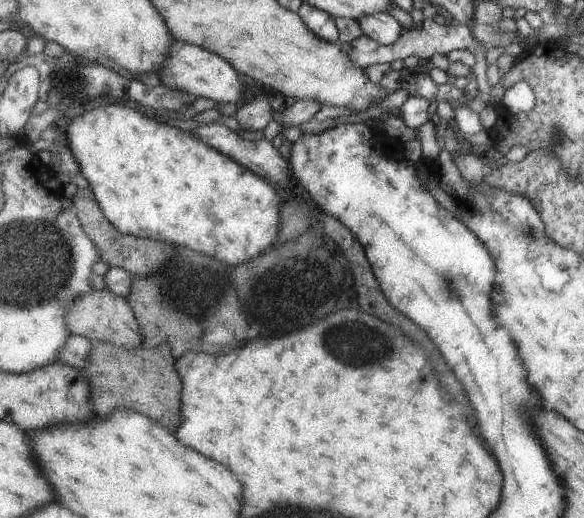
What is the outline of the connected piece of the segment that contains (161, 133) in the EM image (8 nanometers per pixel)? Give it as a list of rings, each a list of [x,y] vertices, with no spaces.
[[[119,101],[87,110],[71,120],[66,134],[82,173],[89,178],[107,217],[123,233],[185,245],[233,265],[259,257],[277,241],[281,206],[285,203],[277,193],[277,186],[235,159],[229,159],[229,155],[211,147],[192,131],[161,123]]]

